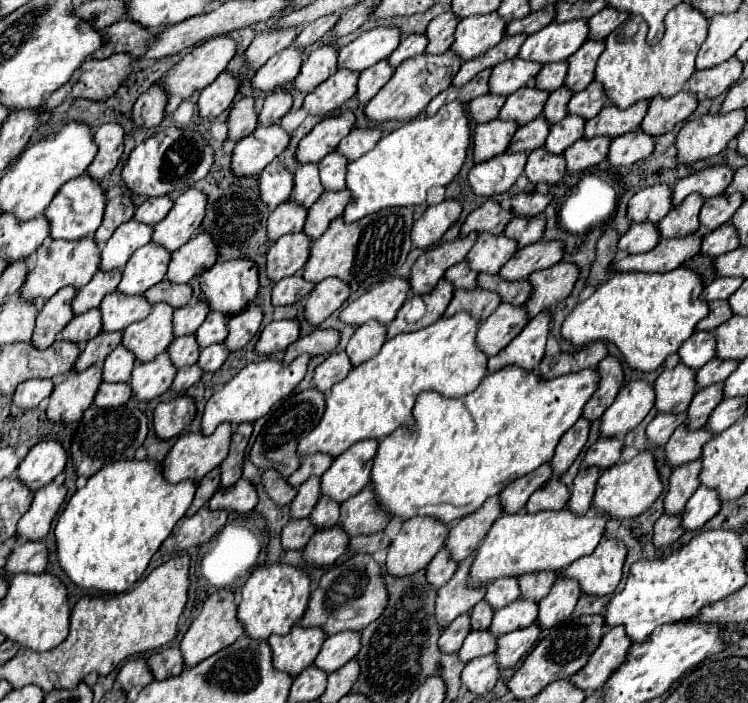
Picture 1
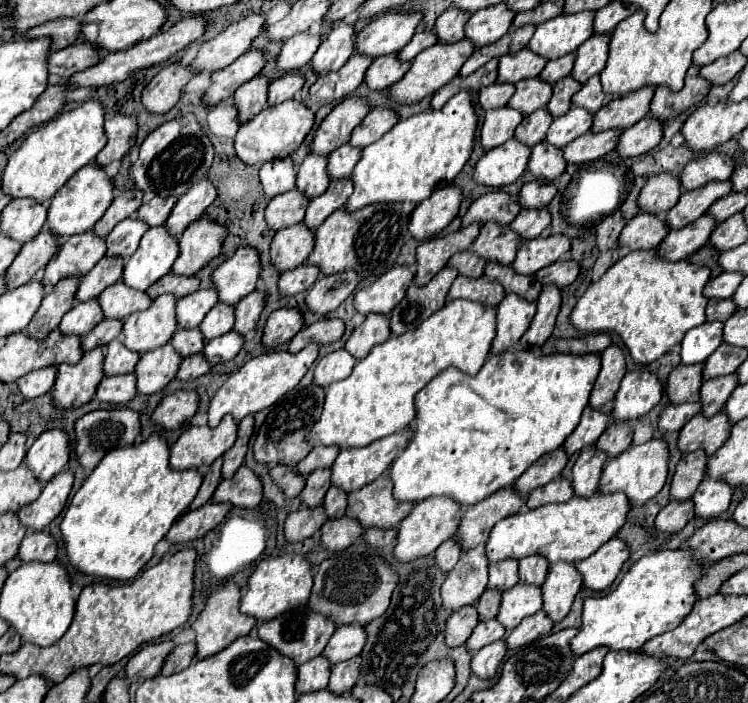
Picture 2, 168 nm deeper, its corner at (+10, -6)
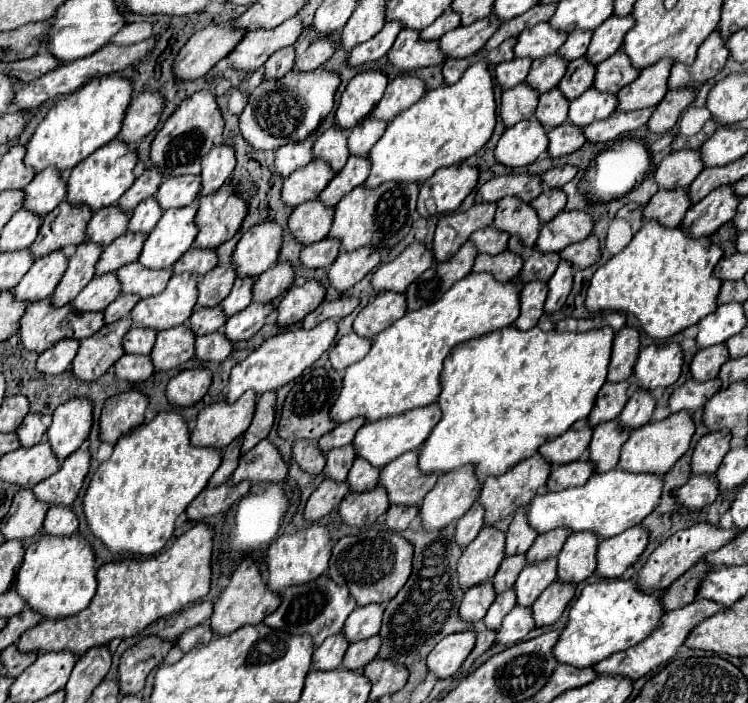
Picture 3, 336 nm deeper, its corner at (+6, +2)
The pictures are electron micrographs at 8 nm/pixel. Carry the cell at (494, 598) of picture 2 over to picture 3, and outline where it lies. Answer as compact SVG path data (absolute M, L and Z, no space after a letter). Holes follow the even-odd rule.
M525 554L507 556L507 558L501 562L501 566L499 566L499 570L497 570L495 578L493 578L495 592L499 594L499 592L505 592L507 588L511 588L511 586L515 584L515 580L517 580L517 576L519 576L519 572L521 572L521 568L523 568L525 564L527 564Z

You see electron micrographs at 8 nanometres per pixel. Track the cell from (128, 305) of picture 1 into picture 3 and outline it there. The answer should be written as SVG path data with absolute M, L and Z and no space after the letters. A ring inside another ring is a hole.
M131 262L125 264L119 272L117 272L119 280L121 280L121 290L125 294L139 294L141 298L159 294L165 290L169 278L173 276L171 268L165 268L165 272L153 272L151 268L141 268L139 262Z

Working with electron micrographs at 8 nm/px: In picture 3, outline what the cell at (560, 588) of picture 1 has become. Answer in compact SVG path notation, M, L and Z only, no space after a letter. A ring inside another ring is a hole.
M579 532L579 536L569 536L563 550L559 552L559 580L561 582L573 582L573 584L579 584L581 580L589 578L595 568L597 568L597 546L599 546L599 540L597 536L593 536L593 532Z

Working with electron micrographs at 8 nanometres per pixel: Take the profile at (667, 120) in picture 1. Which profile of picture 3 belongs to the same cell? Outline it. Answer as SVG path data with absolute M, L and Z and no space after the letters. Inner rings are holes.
M713 30L709 34L709 38L701 44L697 58L693 64L673 64L671 68L671 76L669 76L669 88L681 88L681 86L691 86L691 88L699 88L707 82L707 78L713 78L719 74L719 70L723 68L729 50L725 48L727 40L721 36L721 32Z

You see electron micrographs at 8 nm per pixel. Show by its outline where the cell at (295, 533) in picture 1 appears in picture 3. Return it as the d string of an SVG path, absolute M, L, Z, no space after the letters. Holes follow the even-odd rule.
M325 478L321 486L311 494L305 506L305 518L309 522L317 522L325 514L329 514L345 496L349 494L349 482L335 482L331 478Z

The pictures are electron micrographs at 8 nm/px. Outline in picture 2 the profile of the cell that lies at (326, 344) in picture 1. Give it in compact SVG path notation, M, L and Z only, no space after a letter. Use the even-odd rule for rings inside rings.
M319 320L307 328L303 328L299 334L293 336L293 340L289 342L289 352L297 354L301 348L305 348L307 344L315 342L315 344L331 344L337 342L345 332L345 324L343 320Z

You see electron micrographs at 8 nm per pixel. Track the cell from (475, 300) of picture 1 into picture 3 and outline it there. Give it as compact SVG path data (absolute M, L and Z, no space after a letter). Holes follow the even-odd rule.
M509 250L499 252L497 256L479 254L473 266L473 272L491 272L499 282L507 282L521 272L521 264L523 264L521 256Z

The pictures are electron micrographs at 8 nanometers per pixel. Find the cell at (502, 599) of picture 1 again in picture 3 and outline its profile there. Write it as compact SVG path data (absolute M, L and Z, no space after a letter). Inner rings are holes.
M525 510L517 512L507 530L505 554L513 556L513 554L527 552L529 546L535 542L535 538L537 538L537 532L533 532L533 528L529 528L529 520L525 520Z

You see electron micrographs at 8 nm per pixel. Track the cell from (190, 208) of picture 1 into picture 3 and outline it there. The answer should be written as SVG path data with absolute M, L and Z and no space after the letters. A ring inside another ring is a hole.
M217 144L215 148L209 150L209 154L203 160L203 188L201 188L201 196L215 192L217 188L221 188L225 184L225 180L231 178L233 168L235 168L235 150L229 144Z

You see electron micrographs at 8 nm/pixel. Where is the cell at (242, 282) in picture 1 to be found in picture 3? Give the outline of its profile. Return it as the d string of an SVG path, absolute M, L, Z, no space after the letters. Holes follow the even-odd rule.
M267 222L249 228L237 242L237 248L231 256L231 262L237 268L237 276L257 278L259 274L269 270L269 266L277 262L281 240L283 240L283 228L279 224Z

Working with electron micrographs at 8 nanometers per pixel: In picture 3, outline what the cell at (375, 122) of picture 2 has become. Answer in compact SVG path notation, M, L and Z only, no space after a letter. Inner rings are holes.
M415 74L397 76L393 82L387 84L387 90L373 110L373 116L391 122L399 112L413 106L425 94L425 82Z

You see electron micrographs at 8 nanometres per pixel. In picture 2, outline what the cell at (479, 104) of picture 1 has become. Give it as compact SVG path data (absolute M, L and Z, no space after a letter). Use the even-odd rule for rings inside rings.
M491 84L479 92L477 100L483 110L495 110L495 108L507 106L513 92L515 92L513 84Z

